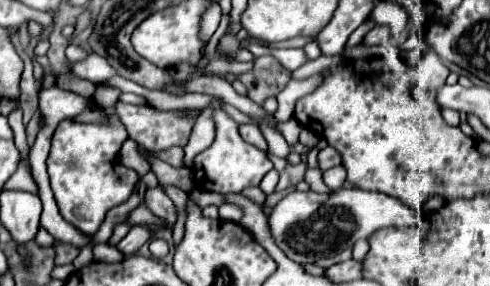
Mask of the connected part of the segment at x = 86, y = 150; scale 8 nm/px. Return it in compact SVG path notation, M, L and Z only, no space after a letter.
M113 106L105 108L103 112L107 116L103 124L77 124L73 120L63 120L53 134L53 146L47 158L51 190L61 216L87 236L93 236L97 232L109 208L129 200L139 180L139 174L135 170L129 170L127 174L127 168L117 160L117 154L127 140L125 126L115 116Z

